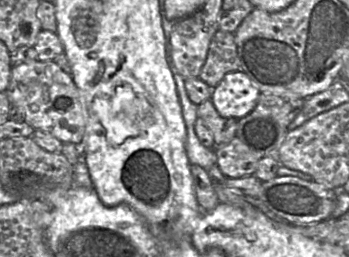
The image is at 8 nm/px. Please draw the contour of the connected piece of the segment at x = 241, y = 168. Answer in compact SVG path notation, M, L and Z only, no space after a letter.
M236 136L227 144L215 147L217 166L226 178L252 176L256 169L257 158Z

